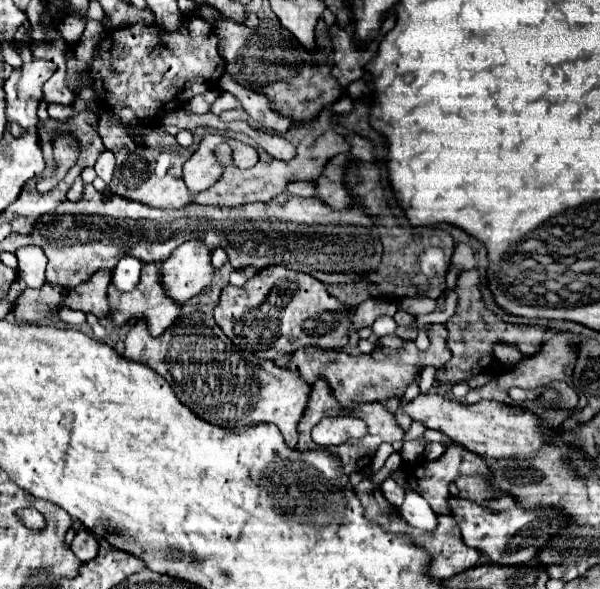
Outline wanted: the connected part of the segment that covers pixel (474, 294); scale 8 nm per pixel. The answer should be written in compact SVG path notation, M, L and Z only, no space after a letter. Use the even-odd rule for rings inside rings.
M476 268L460 274L458 284L456 284L456 292L460 296L456 314L445 323L449 332L447 345L452 352L452 357L444 370L436 372L438 382L456 384L456 382L462 382L462 380L467 380L479 373L482 368L482 355L490 354L492 346L496 342L516 344L520 348L520 352L526 354L526 356L536 354L540 350L548 328L544 328L544 326L524 326L524 324L506 324L506 322L498 320L498 316L494 312L490 312L488 306L482 302L480 272Z

